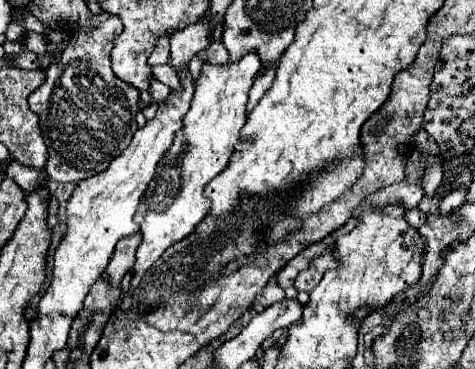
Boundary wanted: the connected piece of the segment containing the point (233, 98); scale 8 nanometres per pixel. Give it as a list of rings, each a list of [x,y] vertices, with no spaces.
[[[247,53],[239,61],[231,61],[227,65],[203,65],[195,83],[191,109],[183,117],[183,129],[175,133],[173,145],[163,155],[163,161],[159,161],[159,169],[155,171],[151,185],[145,189],[135,213],[143,239],[133,267],[133,287],[137,287],[145,271],[167,247],[193,233],[209,213],[211,201],[203,195],[203,189],[227,167],[235,147],[243,141],[241,127],[247,121],[247,97],[261,67],[263,63],[257,53]]]

